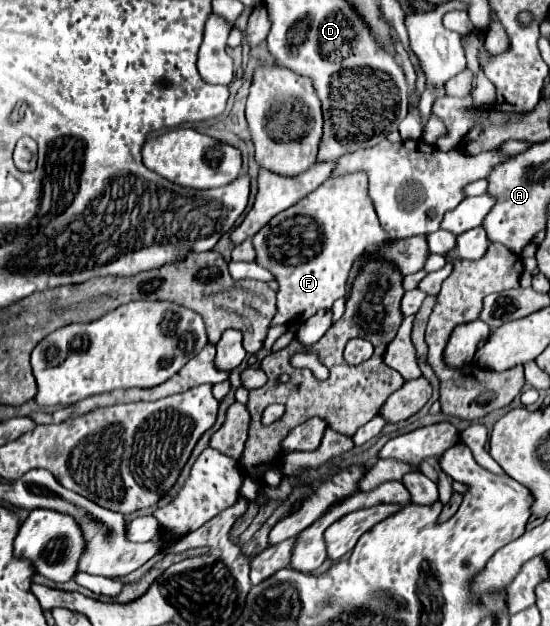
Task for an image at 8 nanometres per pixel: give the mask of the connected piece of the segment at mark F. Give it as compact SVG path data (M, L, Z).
M361 172L345 174L341 178L329 178L295 206L277 214L265 228L253 236L253 246L257 250L257 264L265 266L277 276L277 312L271 320L275 324L301 324L311 318L317 310L327 310L337 298L347 294L347 278L353 262L369 248L387 240L385 230L379 224L377 212L367 192L367 178Z

